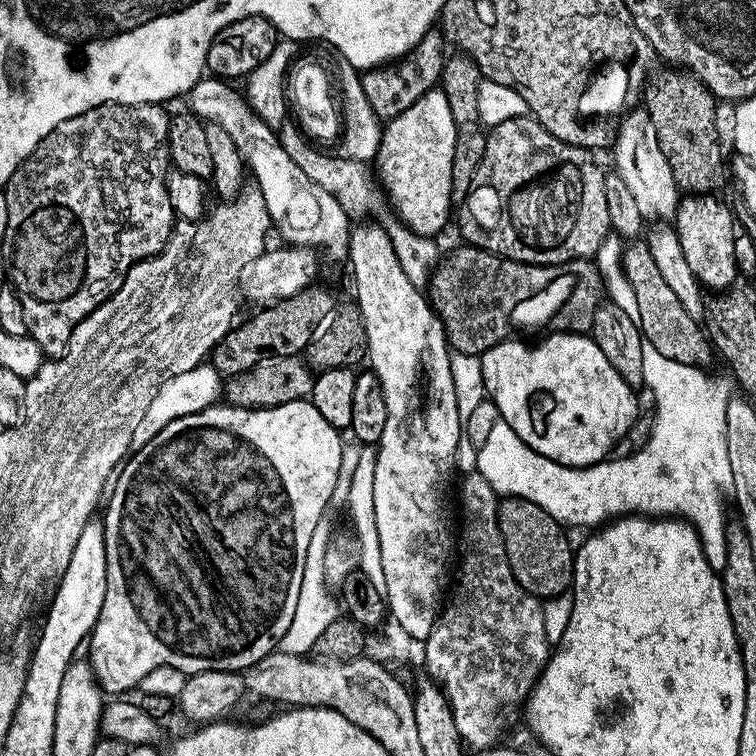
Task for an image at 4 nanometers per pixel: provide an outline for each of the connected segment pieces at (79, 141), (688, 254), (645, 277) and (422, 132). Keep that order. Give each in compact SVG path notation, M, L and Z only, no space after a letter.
M103 104L97 108L91 108L86 110L82 114L78 114L74 118L66 118L66 122L62 122L46 139L39 144L18 166L18 170L8 179L6 187L3 189L2 194L6 198L6 206L8 207L8 225L6 226L6 234L2 238L2 244L4 244L4 252L8 255L8 276L13 288L20 293L20 299L24 301L24 317L28 323L28 335L31 336L34 342L38 342L38 346L48 358L59 358L68 351L68 343L70 338L74 334L74 330L78 325L86 319L89 314L98 307L99 304L105 304L109 298L117 292L122 286L124 281L124 275L126 275L130 269L139 260L149 260L151 256L156 256L167 246L169 238L172 236L172 230L174 227L174 213L172 210L172 203L170 202L170 194L168 193L168 173L170 171L170 157L168 155L168 126L170 123L169 113L164 113L165 109L159 104Z
M688 194L676 207L674 227L678 234L678 242L682 242L682 254L690 270L694 270L694 278L705 289L728 290L738 277L736 267L736 237L738 224L734 212L722 201L716 200L712 194Z
M636 238L624 252L624 276L632 287L632 300L636 303L634 315L640 326L640 335L647 344L654 346L662 358L670 358L674 362L708 366L714 359L714 349L701 325L686 310L682 310L682 302L674 298L674 290L666 286L658 265L648 253L648 242L644 238Z
M441 90L422 94L422 98L414 102L414 106L402 110L402 114L398 114L383 125L374 161L374 172L378 177L380 188L386 193L387 200L401 223L418 235L439 237L439 232L448 224L448 215L451 212L453 215L452 171L457 131L454 115L450 112L450 104L447 102L446 94Z

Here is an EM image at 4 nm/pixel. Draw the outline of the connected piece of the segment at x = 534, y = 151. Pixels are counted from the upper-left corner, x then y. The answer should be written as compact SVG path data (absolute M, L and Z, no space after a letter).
M531 114L491 125L487 138L482 166L478 166L468 197L458 208L464 232L472 239L469 241L505 260L521 260L523 264L567 265L569 260L595 257L612 227L610 210L606 210L606 172L596 165L592 157L595 155L587 148L554 138L554 134L547 132Z

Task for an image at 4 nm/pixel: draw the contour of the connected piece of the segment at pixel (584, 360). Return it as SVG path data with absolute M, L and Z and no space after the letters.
M553 332L545 337L541 344L523 344L520 340L504 338L485 350L480 356L485 393L496 403L500 419L505 420L512 427L514 434L518 434L518 438L522 438L522 442L526 442L526 446L530 446L538 454L559 464L565 464L571 468L589 468L591 464L599 464L601 460L605 459L615 449L616 443L635 425L638 419L638 413L636 413L637 393L622 378L622 374L618 374L618 370L614 370L614 366L610 366L610 362L606 362L606 354L602 354L602 350L598 350L591 335L578 332Z

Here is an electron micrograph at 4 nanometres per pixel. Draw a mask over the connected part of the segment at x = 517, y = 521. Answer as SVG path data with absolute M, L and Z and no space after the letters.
M504 498L499 501L502 541L510 570L531 596L551 598L565 595L572 586L573 545L568 545L565 525L555 520L542 506L529 500Z

